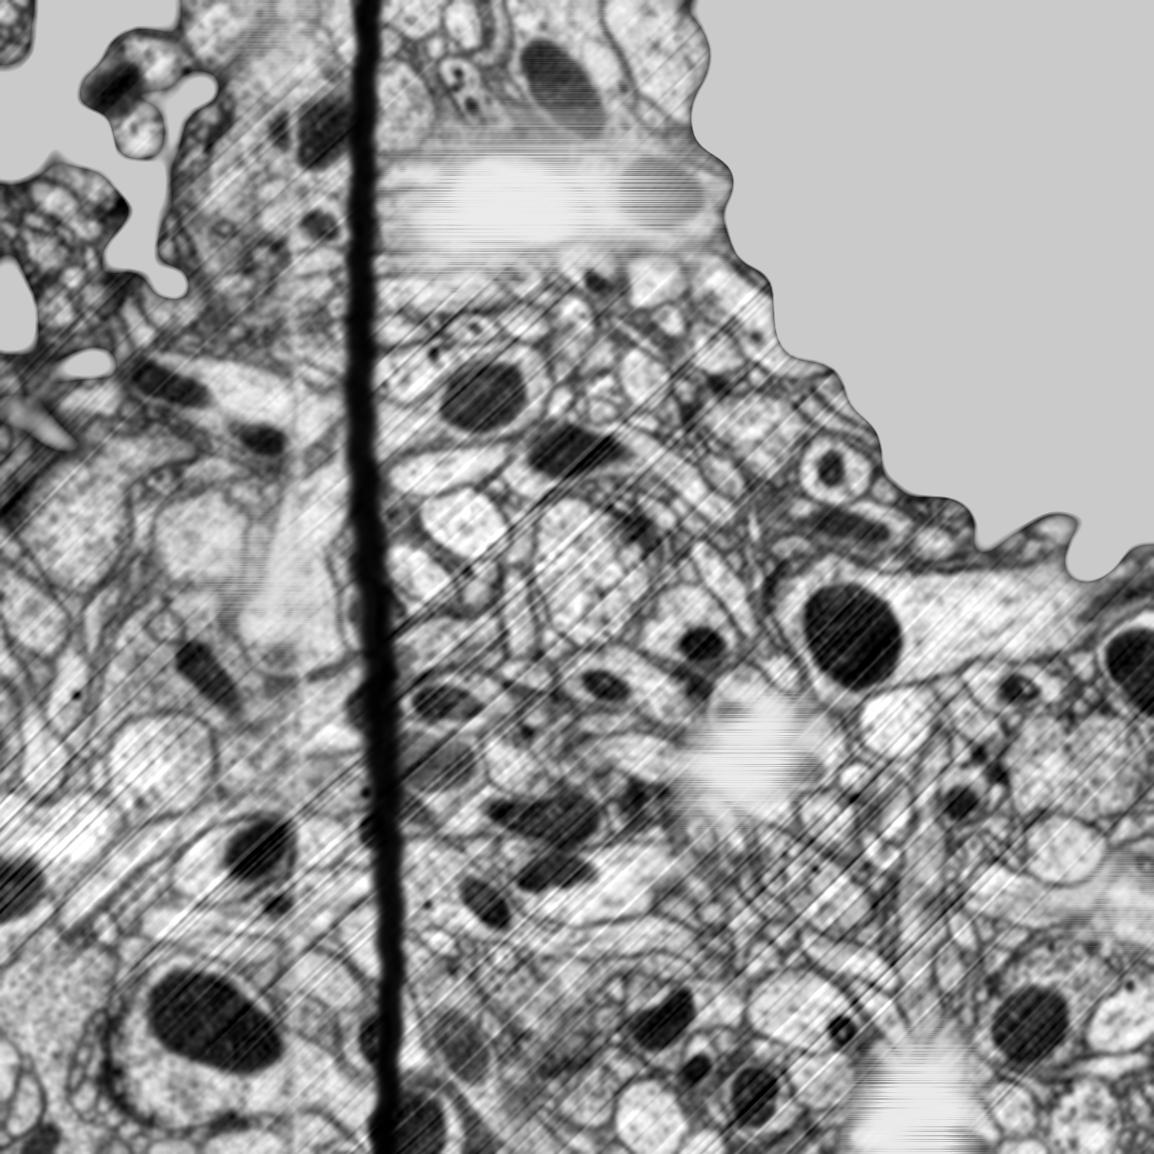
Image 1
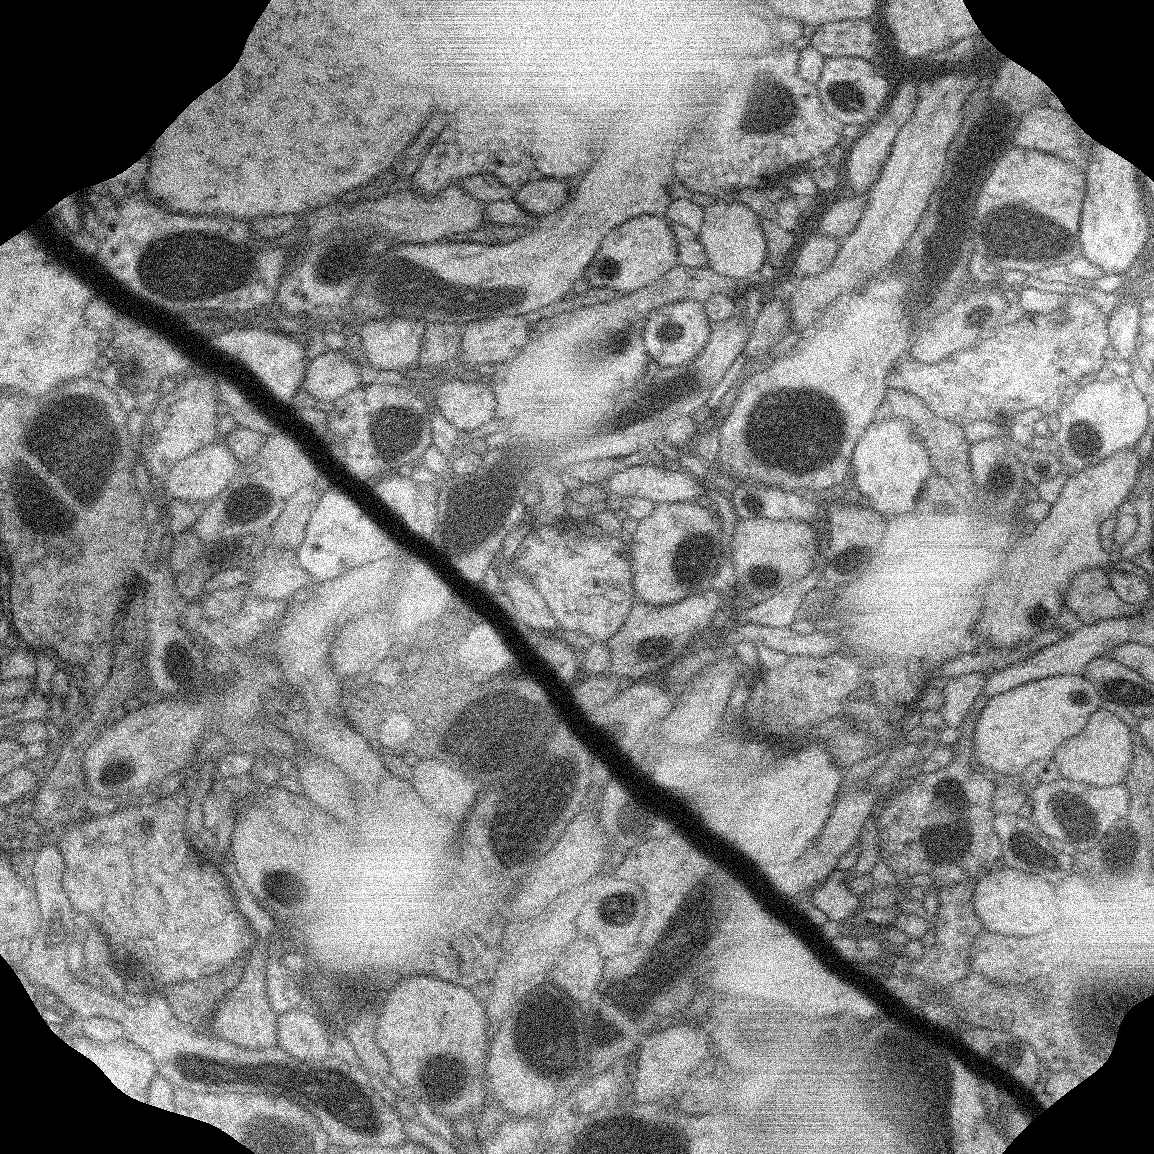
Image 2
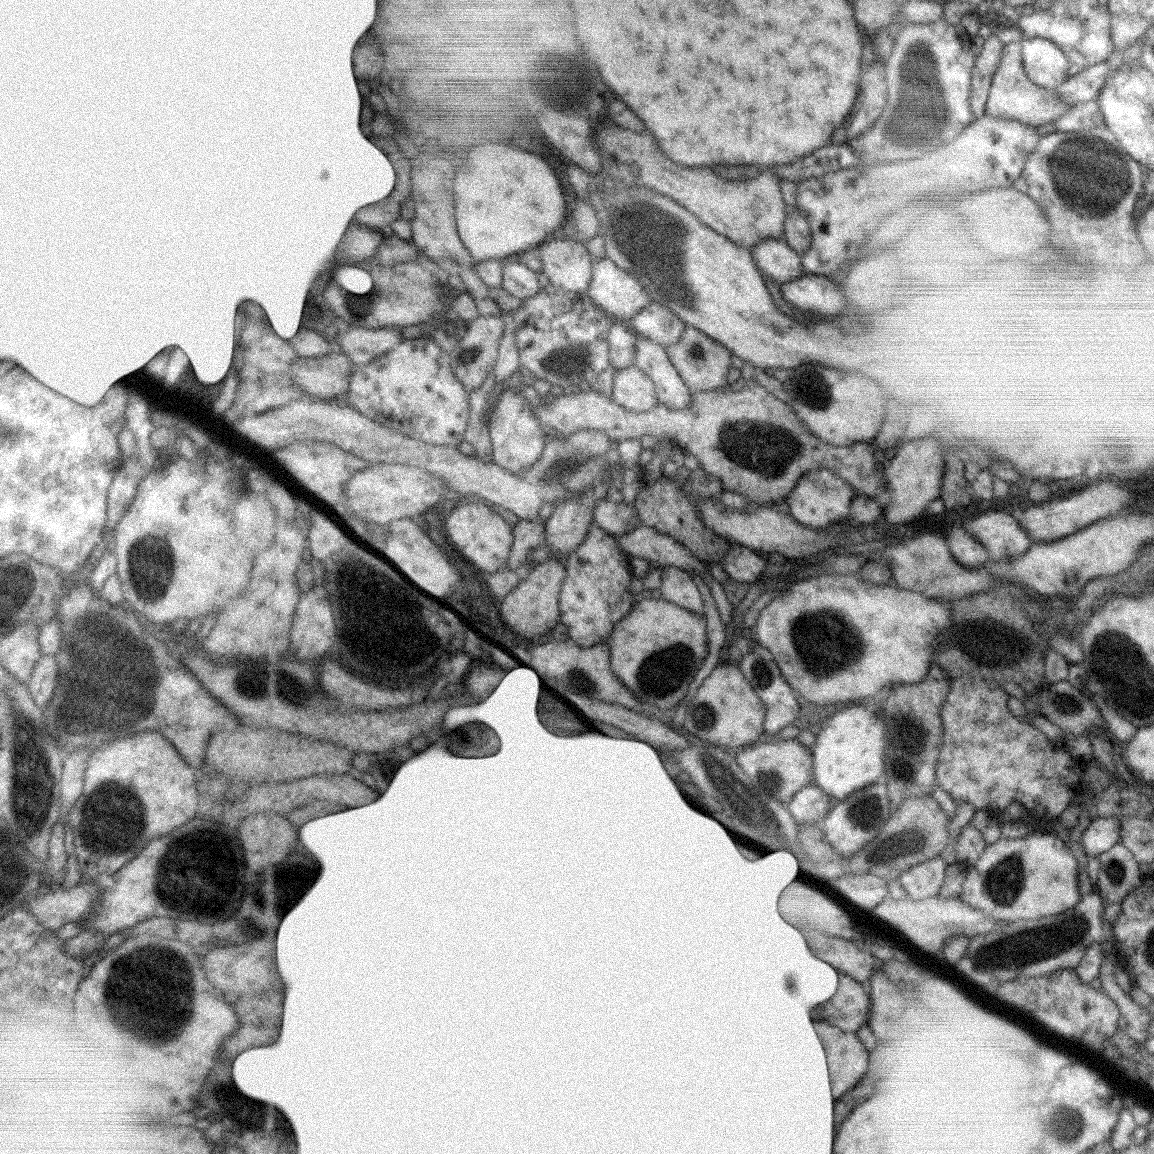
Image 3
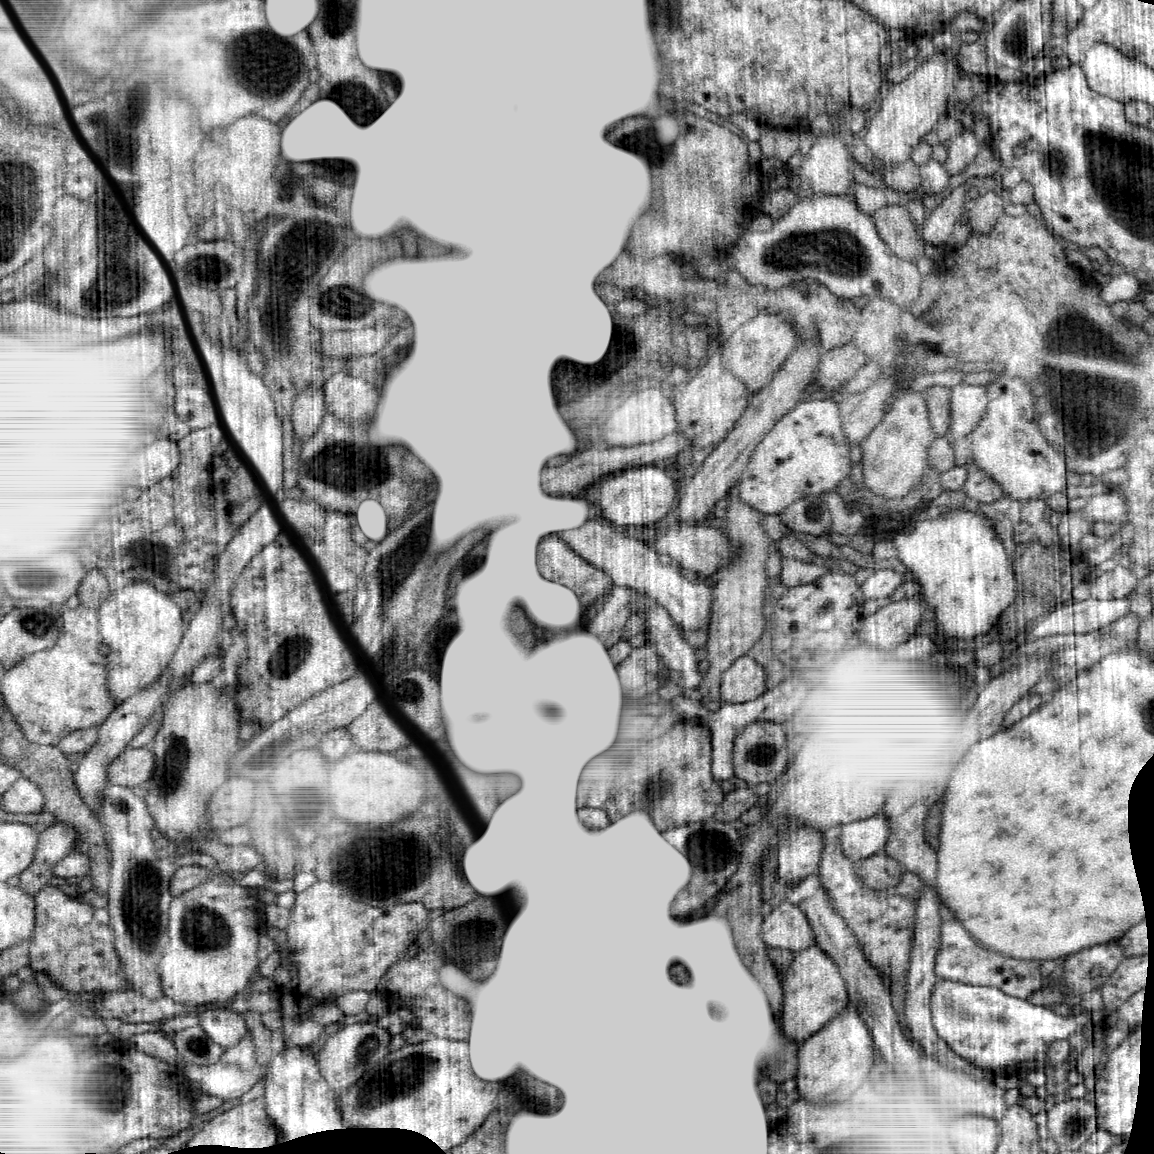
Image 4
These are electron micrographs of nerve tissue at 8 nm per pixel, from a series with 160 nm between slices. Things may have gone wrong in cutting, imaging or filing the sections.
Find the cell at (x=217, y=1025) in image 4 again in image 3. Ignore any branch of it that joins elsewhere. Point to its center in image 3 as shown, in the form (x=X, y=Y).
(x=1103, y=832)

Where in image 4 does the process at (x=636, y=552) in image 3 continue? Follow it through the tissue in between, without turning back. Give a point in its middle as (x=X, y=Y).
(x=604, y=630)

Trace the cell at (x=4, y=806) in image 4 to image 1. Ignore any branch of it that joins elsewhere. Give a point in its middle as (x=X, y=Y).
(x=883, y=1012)

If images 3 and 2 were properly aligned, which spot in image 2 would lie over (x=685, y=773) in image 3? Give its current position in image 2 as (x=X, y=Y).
(x=776, y=631)

